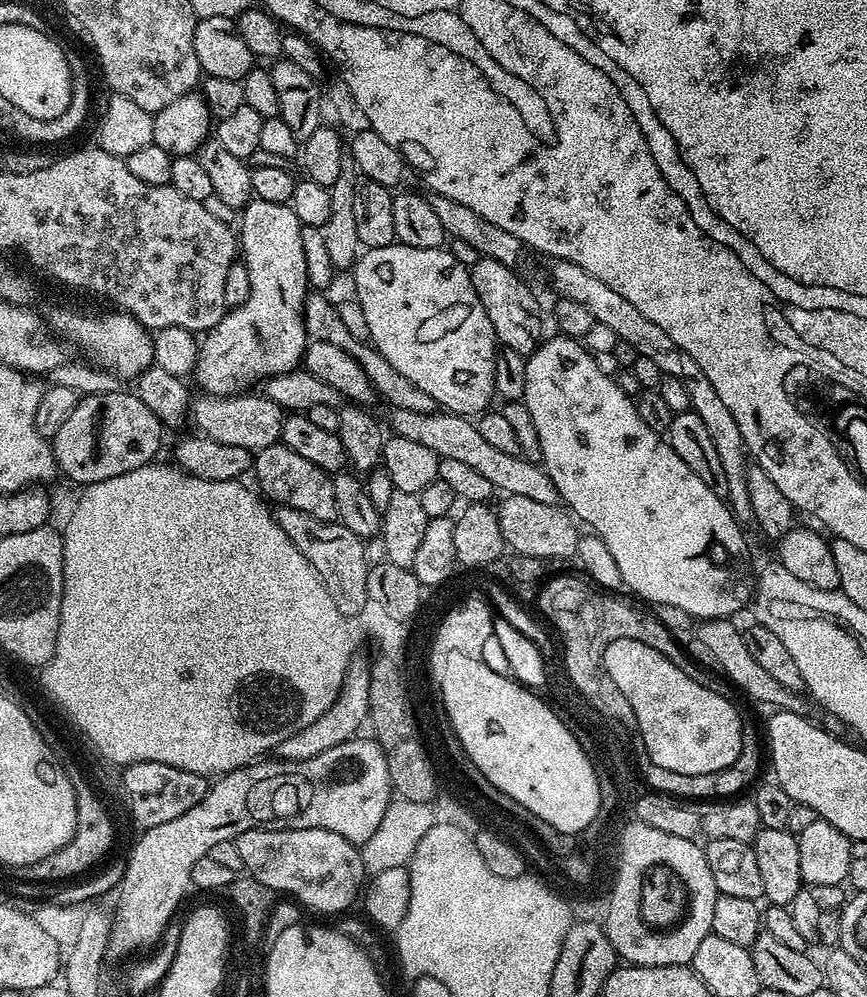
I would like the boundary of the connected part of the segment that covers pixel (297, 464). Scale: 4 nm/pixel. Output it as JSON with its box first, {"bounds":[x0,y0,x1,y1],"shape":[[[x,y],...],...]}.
{"bounds":[254,443,336,520],"shape":[[[277,443],[257,451],[254,456],[254,477],[260,483],[259,491],[269,501],[277,500],[277,505],[294,510],[302,510],[319,520],[336,520],[336,503],[332,476],[324,472],[314,462],[306,462],[285,444]]]}

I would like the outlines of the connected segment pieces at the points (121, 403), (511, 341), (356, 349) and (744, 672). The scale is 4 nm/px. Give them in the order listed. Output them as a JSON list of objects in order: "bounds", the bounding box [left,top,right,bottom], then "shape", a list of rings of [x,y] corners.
[{"bounds":[50,390,162,486],"shape":[[[121,390],[114,393],[94,393],[92,395],[81,395],[76,401],[74,410],[70,412],[70,418],[66,418],[66,422],[62,422],[62,426],[58,426],[55,436],[51,437],[50,443],[52,452],[56,456],[56,466],[61,473],[64,472],[73,480],[74,483],[80,484],[79,486],[87,486],[90,484],[97,484],[106,478],[114,478],[123,472],[130,470],[138,470],[143,464],[151,464],[157,459],[156,451],[160,448],[160,432],[162,433],[162,425],[160,419],[150,410],[150,406],[146,406],[138,399],[131,391]]]},{"bounds":[471,257,544,358],"shape":[[[480,257],[478,263],[471,268],[472,285],[494,326],[497,341],[510,350],[518,350],[525,358],[531,356],[535,348],[539,348],[542,340],[540,331],[544,324],[540,321],[540,304],[528,284],[519,276],[519,271],[510,266],[502,266],[502,262],[494,262],[494,258]]]},{"bounds":[304,294,437,414],"shape":[[[312,294],[304,301],[304,328],[308,331],[309,337],[312,340],[330,342],[330,346],[338,346],[342,350],[346,350],[346,354],[350,354],[350,358],[354,358],[358,362],[358,366],[362,366],[366,378],[370,378],[370,382],[376,387],[377,395],[386,403],[392,404],[393,409],[414,410],[414,414],[430,414],[437,411],[436,400],[430,398],[430,394],[426,394],[426,390],[418,390],[418,386],[414,386],[414,382],[410,382],[410,378],[398,374],[398,370],[394,370],[394,366],[390,366],[390,362],[386,362],[386,358],[376,347],[371,343],[354,338],[350,334],[350,330],[346,330],[340,317],[339,307],[335,303],[331,304],[324,296],[327,295]]]},{"bounds":[694,619,811,716],"shape":[[[716,619],[699,621],[695,627],[694,634],[698,642],[704,643],[705,647],[713,652],[714,658],[719,662],[721,673],[732,683],[732,681],[752,699],[770,705],[787,712],[798,713],[800,716],[811,713],[809,699],[791,688],[782,686],[775,681],[762,666],[758,665],[754,656],[747,649],[744,635],[741,629],[736,628],[731,619]]]}]

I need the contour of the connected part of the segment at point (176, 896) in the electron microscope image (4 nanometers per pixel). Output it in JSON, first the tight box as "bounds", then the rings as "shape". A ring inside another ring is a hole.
{"bounds":[107,738,394,960],"shape":[[[353,738],[334,746],[330,750],[322,750],[314,758],[306,758],[302,762],[283,761],[279,758],[260,758],[243,768],[234,768],[223,773],[216,785],[205,791],[202,802],[182,818],[174,818],[170,822],[162,822],[162,826],[143,829],[139,833],[140,841],[132,848],[128,860],[124,864],[124,879],[118,889],[118,897],[112,933],[108,943],[107,959],[120,960],[123,956],[132,956],[143,948],[159,945],[161,937],[170,925],[176,907],[190,892],[192,867],[198,858],[208,855],[210,846],[218,846],[218,842],[235,840],[246,830],[261,826],[279,826],[282,828],[321,828],[334,834],[342,834],[354,845],[363,846],[378,830],[388,804],[394,799],[394,791],[387,769],[387,759],[375,739],[360,740]]]}

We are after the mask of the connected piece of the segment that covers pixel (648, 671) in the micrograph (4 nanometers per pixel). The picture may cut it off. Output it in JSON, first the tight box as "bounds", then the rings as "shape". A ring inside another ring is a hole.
{"bounds":[602,638,746,778],"shape":[[[618,638],[610,642],[610,646],[606,646],[604,651],[602,665],[608,676],[614,678],[614,686],[618,686],[618,690],[622,690],[622,694],[626,696],[626,702],[630,702],[636,719],[635,731],[640,734],[639,743],[653,764],[662,766],[682,778],[691,778],[698,774],[717,772],[736,761],[742,750],[746,732],[743,722],[740,721],[739,710],[723,696],[723,691],[702,686],[702,682],[694,682],[694,678],[678,670],[678,666],[674,666],[670,658],[630,638]]]}

